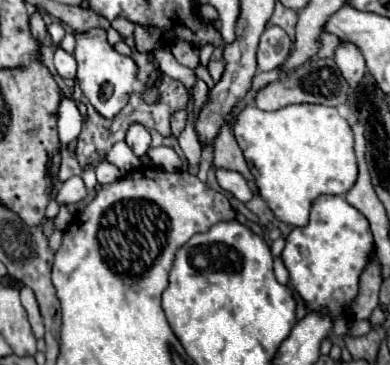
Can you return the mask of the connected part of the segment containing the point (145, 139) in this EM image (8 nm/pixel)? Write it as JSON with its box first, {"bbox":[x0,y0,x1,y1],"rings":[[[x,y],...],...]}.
{"bbox":[126,122,150,156],"rings":[[[134,122],[126,132],[126,144],[134,150],[136,156],[144,156],[150,148],[150,132],[142,124]]]}

